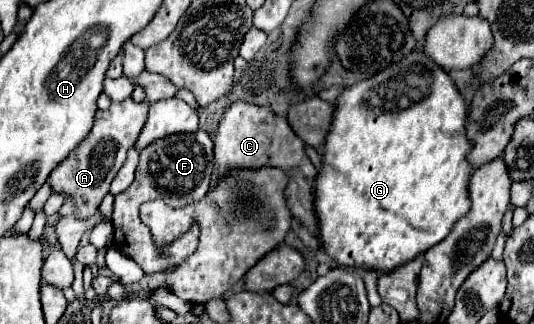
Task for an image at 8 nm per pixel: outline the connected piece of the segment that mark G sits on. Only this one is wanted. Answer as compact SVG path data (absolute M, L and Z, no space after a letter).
M424 50L410 52L402 62L396 66L390 66L350 88L346 88L336 102L340 106L340 112L336 114L336 124L332 126L332 132L328 132L328 140L324 146L324 168L316 178L316 212L320 216L320 240L324 240L326 254L336 262L344 266L362 266L362 268L376 268L390 272L392 268L416 258L420 252L432 248L456 224L458 218L462 218L470 210L470 194L468 194L468 182L472 174L472 166L468 164L466 154L472 150L472 144L466 138L466 120L468 120L468 104L462 96L462 92L456 88L456 82L448 76L444 68L434 64L428 56L424 56Z

